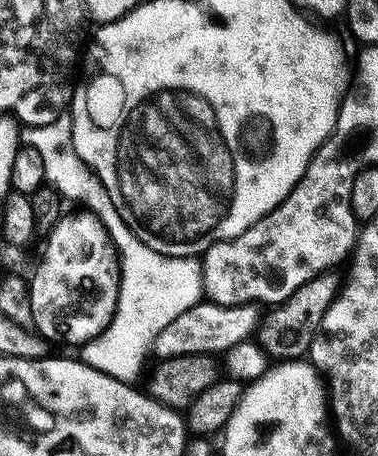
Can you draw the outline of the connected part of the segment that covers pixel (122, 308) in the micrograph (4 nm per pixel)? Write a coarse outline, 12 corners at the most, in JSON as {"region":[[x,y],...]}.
{"region":[[72,115],[22,127],[46,181],[100,220],[117,309],[92,341],[132,381],[161,325],[202,303],[201,260],[148,248],[73,149]]}

